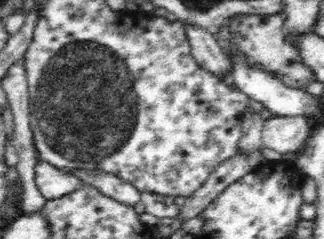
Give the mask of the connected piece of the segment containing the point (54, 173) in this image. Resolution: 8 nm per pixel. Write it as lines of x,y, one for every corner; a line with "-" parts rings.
39,161
35,168
35,183
46,200
67,195
84,188
84,181
72,173
66,173
45,161

